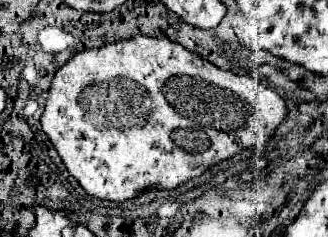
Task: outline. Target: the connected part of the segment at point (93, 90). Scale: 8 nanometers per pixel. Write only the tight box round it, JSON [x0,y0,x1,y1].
[40,36,286,202]

